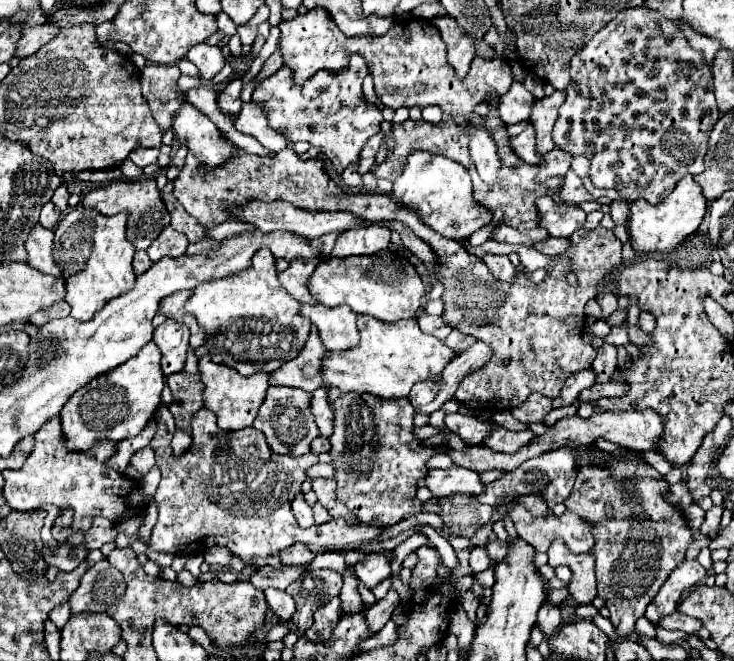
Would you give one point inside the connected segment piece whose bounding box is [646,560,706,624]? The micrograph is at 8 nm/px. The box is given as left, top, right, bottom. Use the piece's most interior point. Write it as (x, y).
(689, 573)

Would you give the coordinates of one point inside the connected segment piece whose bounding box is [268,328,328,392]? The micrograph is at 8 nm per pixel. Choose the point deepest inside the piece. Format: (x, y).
(303, 372)

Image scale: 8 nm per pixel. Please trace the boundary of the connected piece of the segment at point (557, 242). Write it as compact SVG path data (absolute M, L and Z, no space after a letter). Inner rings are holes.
M550 236L548 240L544 240L544 242L538 242L534 248L536 248L538 252L542 252L542 254L556 256L556 254L562 254L562 252L566 252L566 250L564 250L566 246L568 246L568 238L554 238L554 236Z

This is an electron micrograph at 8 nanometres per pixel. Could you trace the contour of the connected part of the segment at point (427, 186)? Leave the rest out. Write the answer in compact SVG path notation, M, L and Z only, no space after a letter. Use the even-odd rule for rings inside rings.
M412 152L408 156L404 172L394 182L392 198L402 206L416 210L430 228L452 240L468 238L492 220L492 214L472 198L472 180L468 170L454 160L430 152Z

